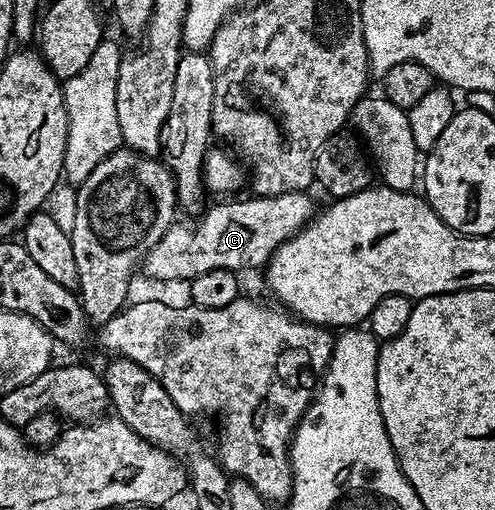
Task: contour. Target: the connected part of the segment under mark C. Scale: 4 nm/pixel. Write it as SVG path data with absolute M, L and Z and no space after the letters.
M295 191L281 195L264 195L240 199L237 203L216 203L197 223L196 228L187 227L181 221L173 222L166 229L162 241L150 249L142 264L142 275L148 279L157 279L160 283L176 283L179 279L191 281L202 277L202 273L210 273L210 269L226 269L243 273L251 267L263 268L272 255L290 237L294 237L314 217L311 194Z

